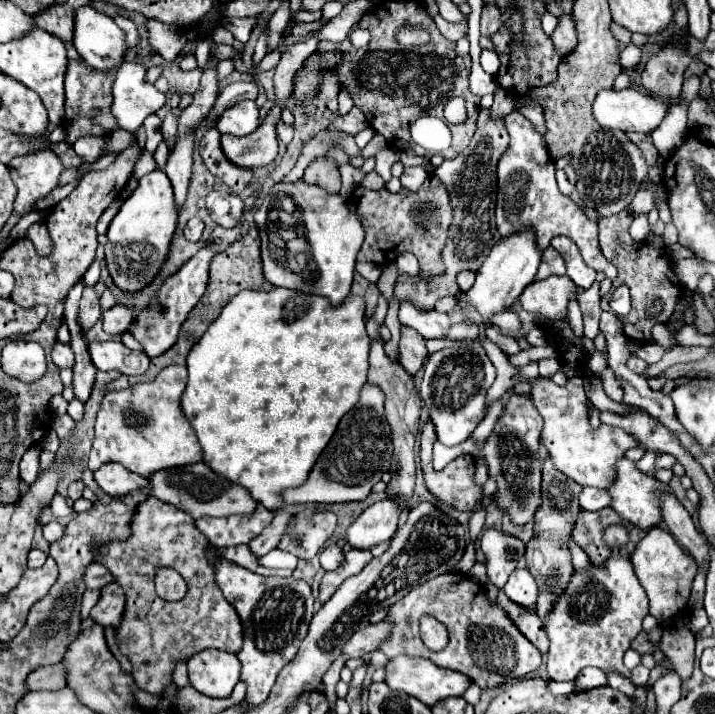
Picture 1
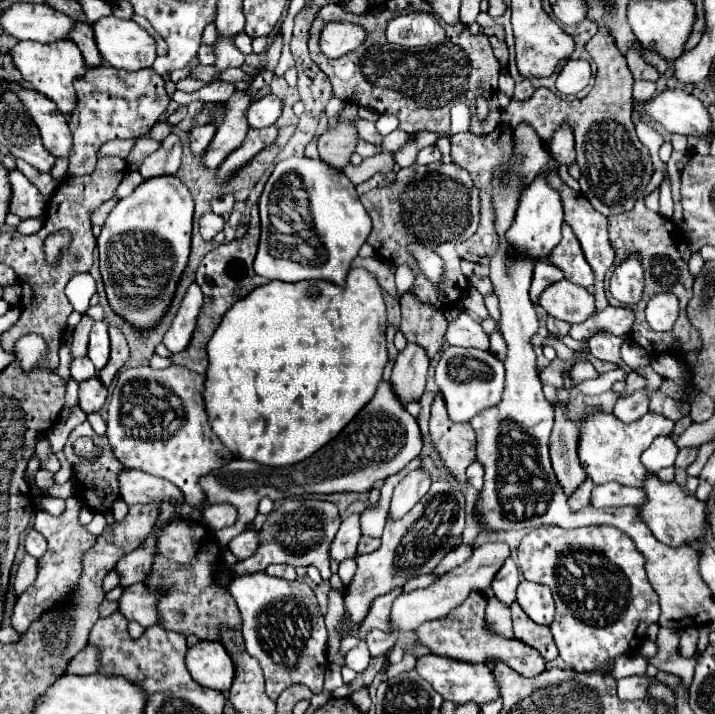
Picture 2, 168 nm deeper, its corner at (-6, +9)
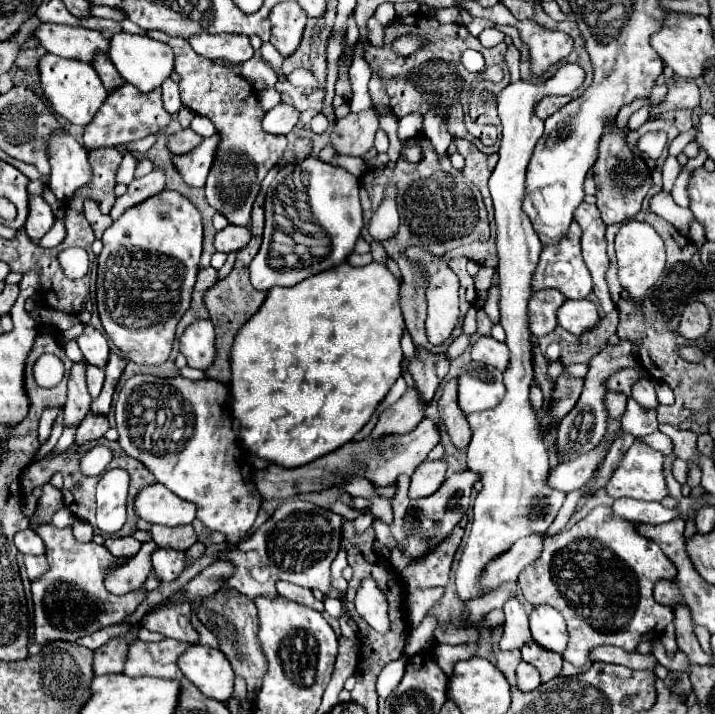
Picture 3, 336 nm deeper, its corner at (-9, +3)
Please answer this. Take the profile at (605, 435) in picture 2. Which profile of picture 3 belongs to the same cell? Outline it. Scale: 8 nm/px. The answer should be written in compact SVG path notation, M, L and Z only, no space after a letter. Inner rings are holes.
M634 440L634 444L624 452L622 462L614 468L612 476L608 478L604 490L608 496L612 498L620 498L620 496L628 496L628 498L636 498L636 500L656 500L660 502L666 494L666 482L662 476L662 466L664 464L664 456L654 450L650 444L642 442L642 440Z

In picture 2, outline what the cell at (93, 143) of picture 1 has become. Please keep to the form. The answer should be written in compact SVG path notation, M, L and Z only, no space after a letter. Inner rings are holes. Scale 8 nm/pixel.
M111 140L111 142L105 142L99 150L101 156L119 156L119 158L127 158L131 148L135 146L135 140Z

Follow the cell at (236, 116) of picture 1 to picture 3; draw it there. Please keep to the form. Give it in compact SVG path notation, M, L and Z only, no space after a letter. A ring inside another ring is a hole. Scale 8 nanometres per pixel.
M280 102L270 112L264 114L262 128L268 134L288 134L296 126L298 116L300 116L300 112L294 106L286 104L286 102Z

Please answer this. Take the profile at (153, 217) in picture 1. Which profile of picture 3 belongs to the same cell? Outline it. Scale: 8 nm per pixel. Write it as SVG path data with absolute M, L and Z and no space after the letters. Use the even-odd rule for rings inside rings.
M162 190L150 200L128 208L102 236L104 248L98 256L98 284L96 306L102 326L110 340L120 348L124 358L136 364L162 364L168 360L176 326L190 306L192 288L196 284L198 262L202 252L202 220L198 208L190 204L180 192Z

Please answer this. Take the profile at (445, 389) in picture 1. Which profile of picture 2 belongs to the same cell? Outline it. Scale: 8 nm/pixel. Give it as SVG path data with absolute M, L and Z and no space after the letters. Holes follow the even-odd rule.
M447 346L443 348L439 362L435 366L435 382L445 396L449 418L453 422L469 422L481 410L495 406L499 402L499 396L503 394L503 380L505 380L503 362L497 360L491 352L475 348Z

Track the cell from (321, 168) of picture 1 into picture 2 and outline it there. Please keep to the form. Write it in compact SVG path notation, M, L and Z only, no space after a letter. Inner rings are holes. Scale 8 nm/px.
M341 120L335 126L327 128L317 144L319 144L319 158L327 162L329 166L335 166L337 170L343 170L345 164L349 164L351 154L355 152L357 144L357 128L353 120Z

